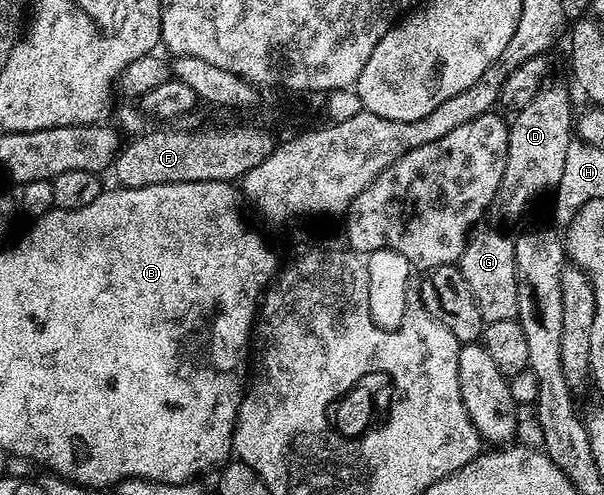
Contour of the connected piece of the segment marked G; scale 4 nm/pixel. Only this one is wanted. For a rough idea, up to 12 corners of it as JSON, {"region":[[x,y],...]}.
{"region":[[477,229],[459,266],[486,324],[517,318],[514,240]]}

